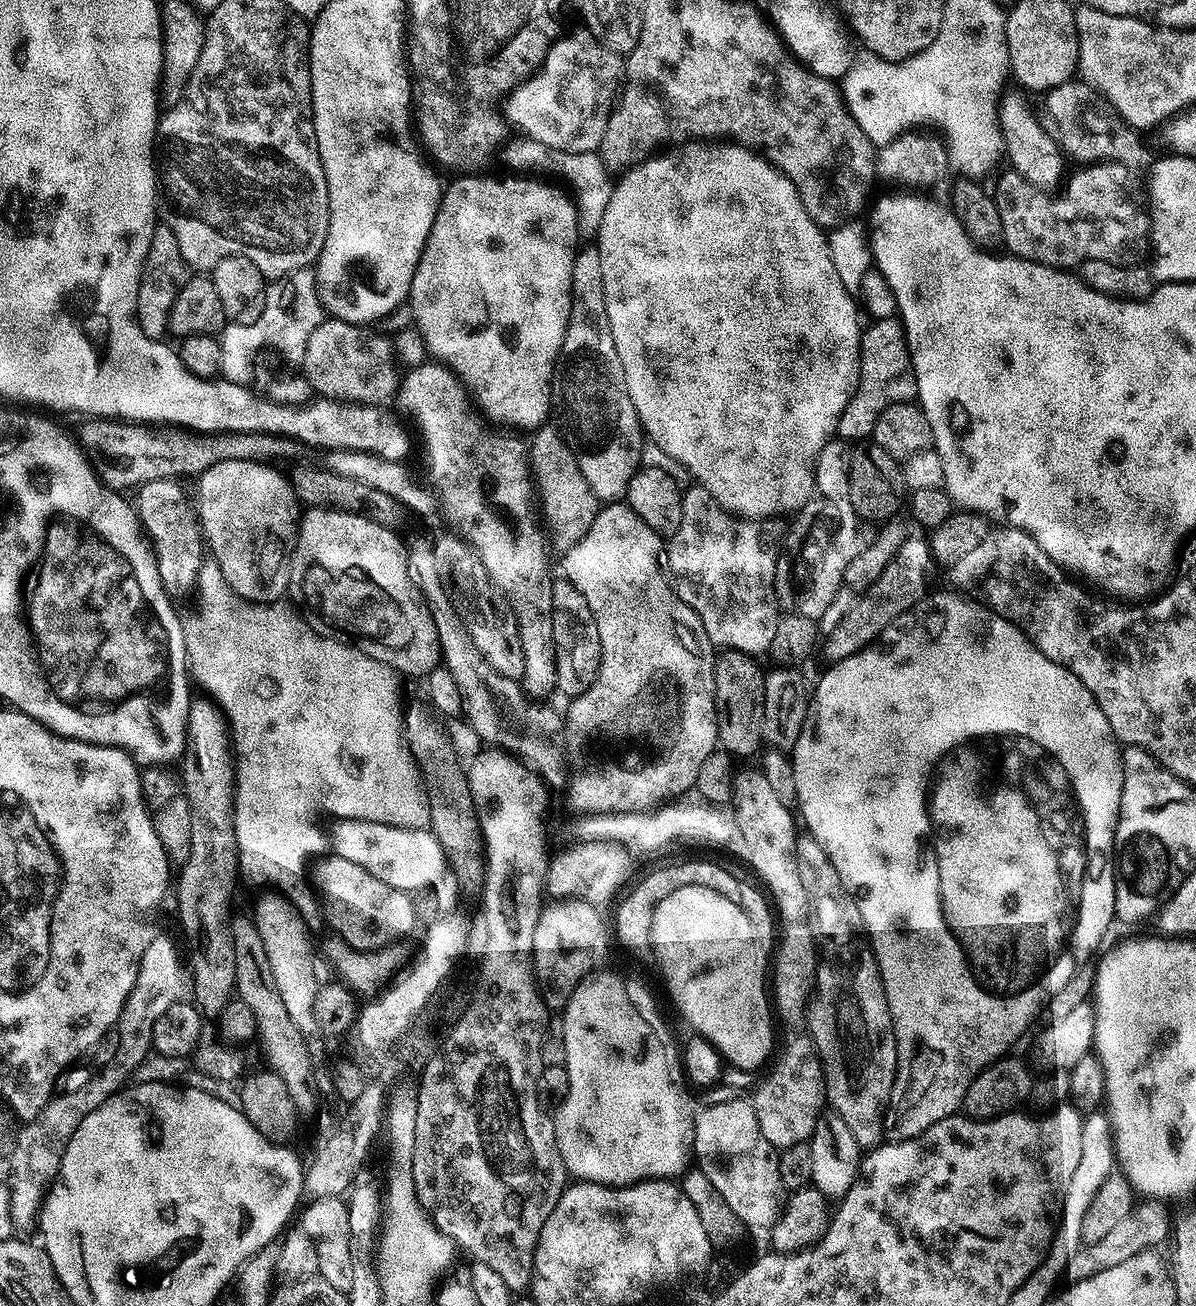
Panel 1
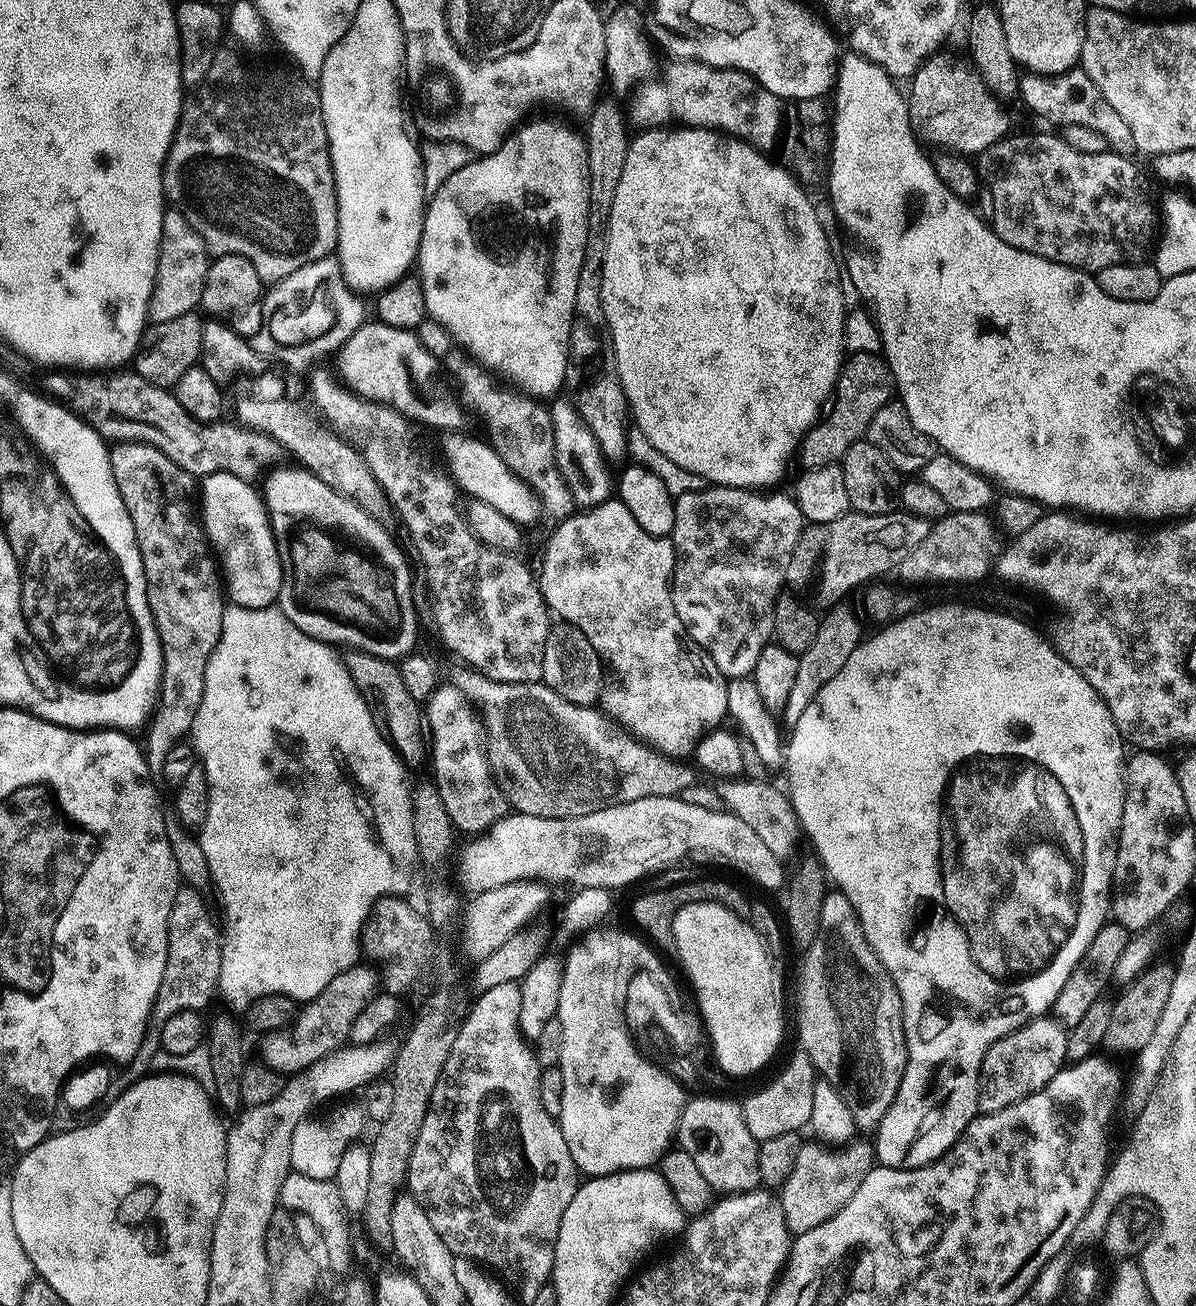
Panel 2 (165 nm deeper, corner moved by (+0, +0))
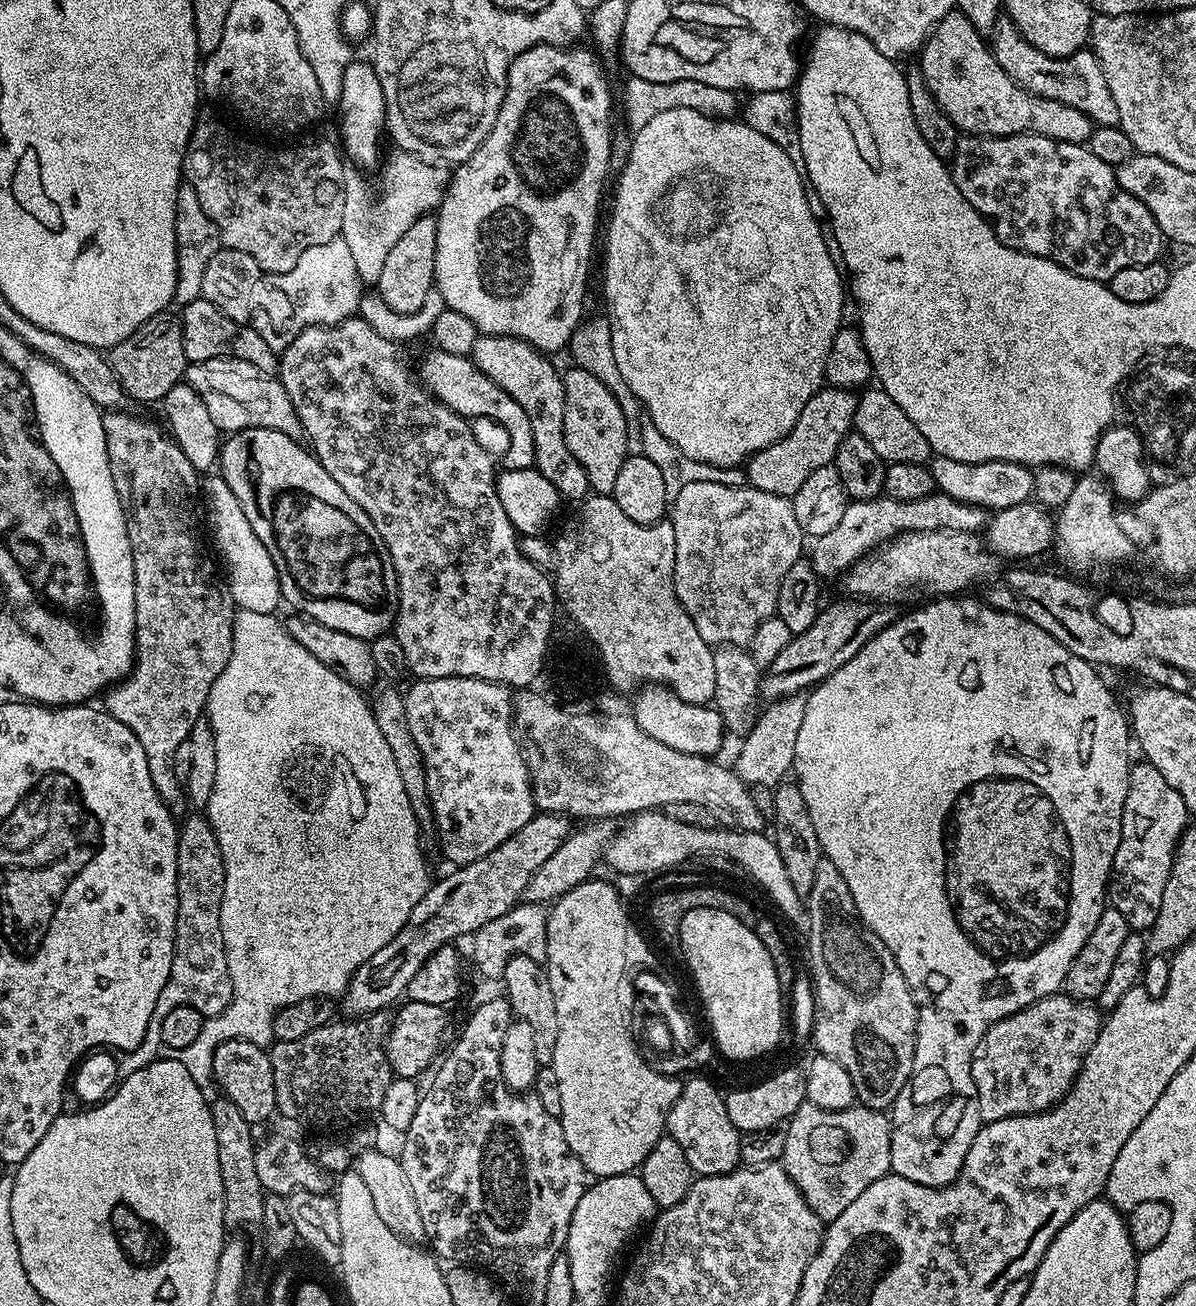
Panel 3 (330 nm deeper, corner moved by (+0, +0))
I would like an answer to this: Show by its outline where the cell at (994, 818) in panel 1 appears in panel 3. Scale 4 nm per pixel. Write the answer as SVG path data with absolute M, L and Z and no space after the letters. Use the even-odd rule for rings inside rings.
M988 772L988 776L980 776L976 780L968 780L956 796L952 796L952 804L948 804L948 812L944 812L944 820L940 820L940 880L944 883L944 901L948 903L948 912L952 912L952 924L960 928L960 936L976 948L976 956L988 960L996 969L1004 964L1017 964L1019 960L1032 960L1036 952L1044 952L1048 944L1053 944L1064 932L1072 913L1072 868L1076 868L1076 852L1072 852L1072 832L1068 832L1068 824L1064 824L1064 816L1060 816L1060 808L1056 808L1056 800L1048 796L1046 786L1035 778L1020 776L1013 772Z

